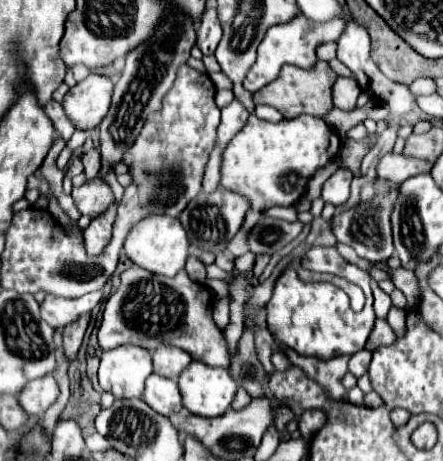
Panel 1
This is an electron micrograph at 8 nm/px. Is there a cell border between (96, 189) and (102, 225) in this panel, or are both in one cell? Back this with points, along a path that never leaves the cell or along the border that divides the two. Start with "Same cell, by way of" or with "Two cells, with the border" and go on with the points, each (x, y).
Two cells, with the border (92, 218), (98, 217), (98, 215), (104, 213), (104, 211), (106, 211), (106, 209), (108, 209), (108, 207), (115, 202)

